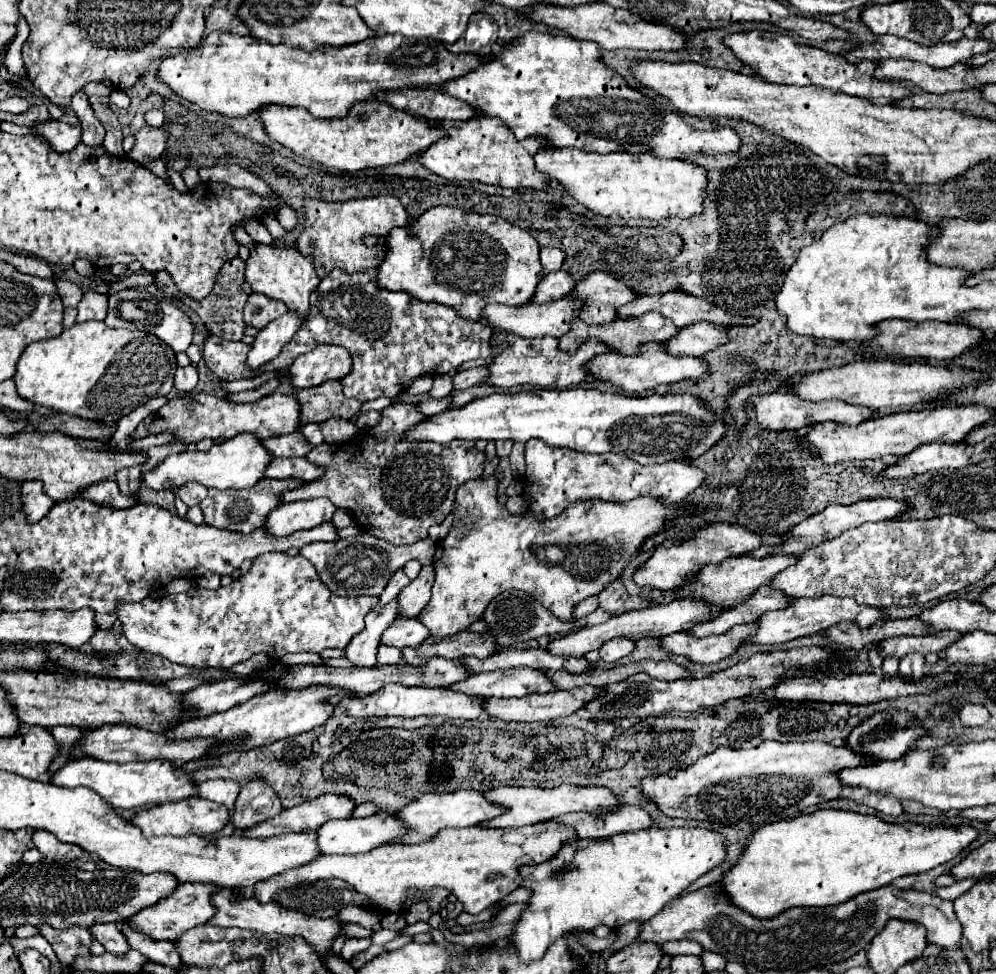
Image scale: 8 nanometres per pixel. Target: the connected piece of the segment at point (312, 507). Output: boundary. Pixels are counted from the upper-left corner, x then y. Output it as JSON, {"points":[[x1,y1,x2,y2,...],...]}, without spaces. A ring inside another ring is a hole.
{"points":[[320,497,310,501,294,501,282,503,266,517,266,529,274,537,292,535,296,531,312,529,326,521,332,521,336,507,332,501]]}

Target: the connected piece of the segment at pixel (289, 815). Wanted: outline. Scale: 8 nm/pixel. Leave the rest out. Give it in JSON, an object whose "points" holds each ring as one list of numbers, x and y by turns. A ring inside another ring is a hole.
{"points":[[322,795,318,799,306,801,292,809,284,809,274,819,268,819,252,829,242,831,250,833,250,837,276,837,284,833,300,833,300,831,316,831,330,819,348,819,354,813,356,803,346,795],[278,831,278,833,268,833]]}

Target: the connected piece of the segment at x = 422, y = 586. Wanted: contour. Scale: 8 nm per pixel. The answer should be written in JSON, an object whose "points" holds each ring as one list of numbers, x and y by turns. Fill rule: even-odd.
{"points":[[432,565,422,567,420,575,402,589,400,601,398,601,398,615,402,617,418,617,424,605,430,601,430,589,434,583,434,569]]}

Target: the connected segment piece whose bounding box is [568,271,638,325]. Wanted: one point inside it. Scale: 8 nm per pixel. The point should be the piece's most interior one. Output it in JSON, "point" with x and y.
{"point":[602,294]}

